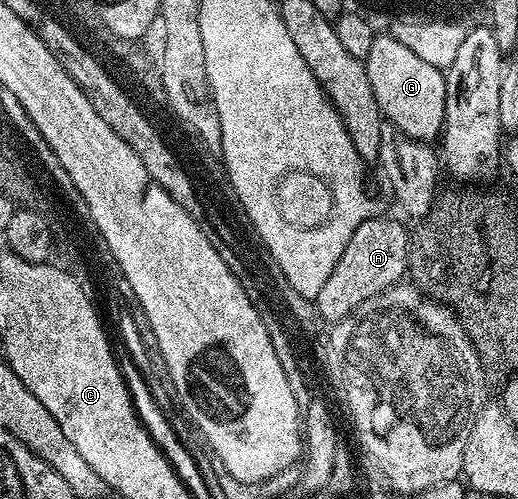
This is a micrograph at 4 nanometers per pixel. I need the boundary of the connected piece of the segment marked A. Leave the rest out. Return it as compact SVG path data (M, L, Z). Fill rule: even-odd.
M371 216L355 228L351 240L347 240L347 248L343 248L343 256L339 256L339 264L327 276L327 284L317 297L317 310L326 323L332 324L345 318L359 304L371 300L388 286L396 286L406 277L409 269L410 231L405 231L401 222L388 222L385 218Z

